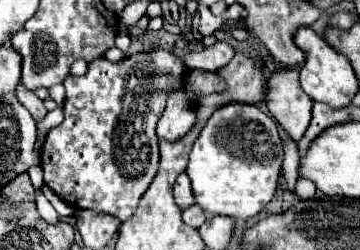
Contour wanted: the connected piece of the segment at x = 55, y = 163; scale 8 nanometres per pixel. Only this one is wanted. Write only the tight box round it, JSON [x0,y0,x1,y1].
[40,50,184,218]

